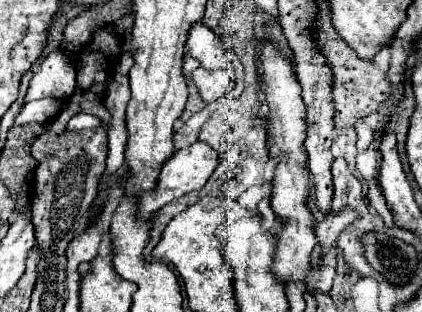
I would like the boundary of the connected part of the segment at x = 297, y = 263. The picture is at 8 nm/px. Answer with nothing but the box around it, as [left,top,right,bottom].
[263,45,317,281]

